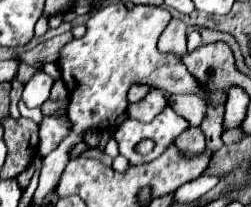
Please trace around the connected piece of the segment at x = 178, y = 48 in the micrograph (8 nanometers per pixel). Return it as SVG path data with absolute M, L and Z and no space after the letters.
M172 18L158 40L158 50L182 56L186 52L186 22Z

